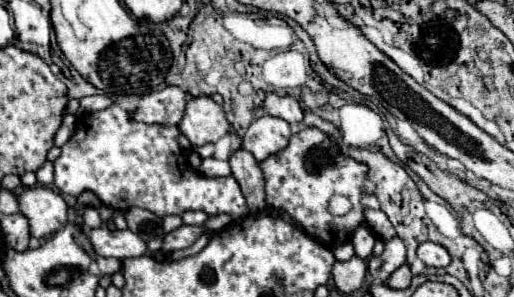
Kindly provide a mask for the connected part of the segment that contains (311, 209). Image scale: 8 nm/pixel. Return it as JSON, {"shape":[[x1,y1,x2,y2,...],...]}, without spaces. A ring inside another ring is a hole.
{"shape":[[303,127,293,133,289,145,259,163,265,177,265,201,273,209,285,211,293,223,303,227,303,231,319,241,327,249,335,249,351,239,357,227,365,223,365,205,361,197,365,193,363,185,367,181,369,167,341,153,337,141,317,127],[339,193,351,201,351,211,343,217,329,213,329,199]]}

